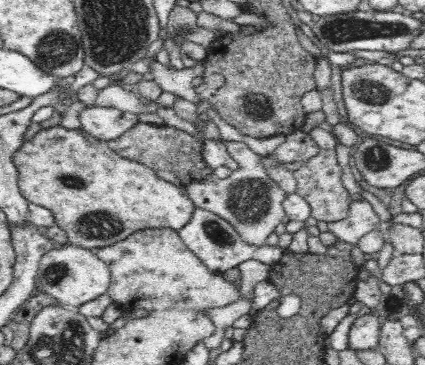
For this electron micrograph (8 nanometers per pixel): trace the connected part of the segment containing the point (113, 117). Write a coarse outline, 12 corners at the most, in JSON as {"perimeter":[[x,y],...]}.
{"perimeter":[[94,105],[80,110],[80,130],[104,141],[139,122],[135,113]]}

